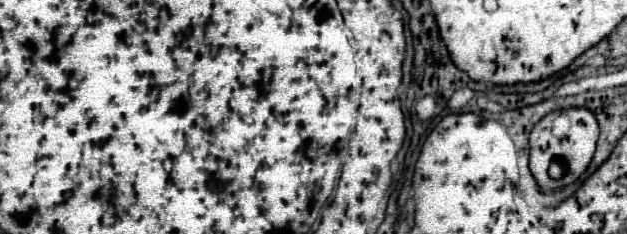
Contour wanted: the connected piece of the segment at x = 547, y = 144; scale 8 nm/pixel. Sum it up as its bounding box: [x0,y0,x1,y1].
[530,107,598,191]

